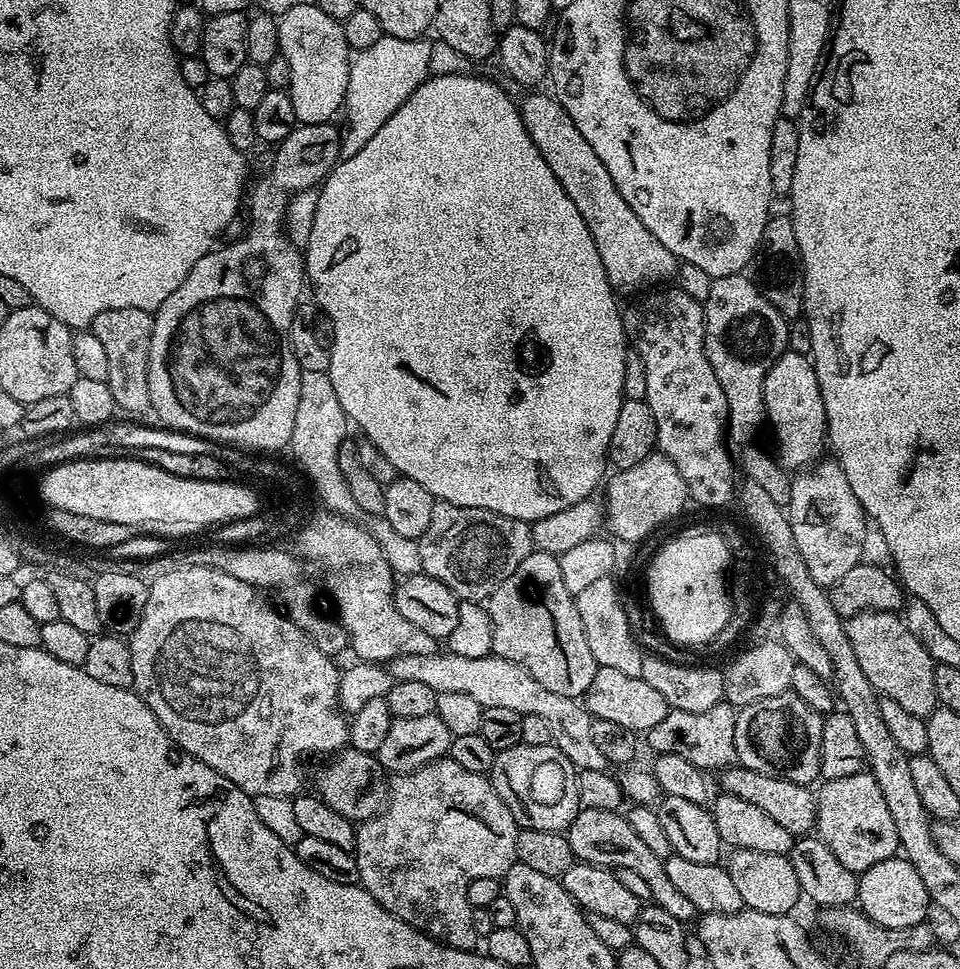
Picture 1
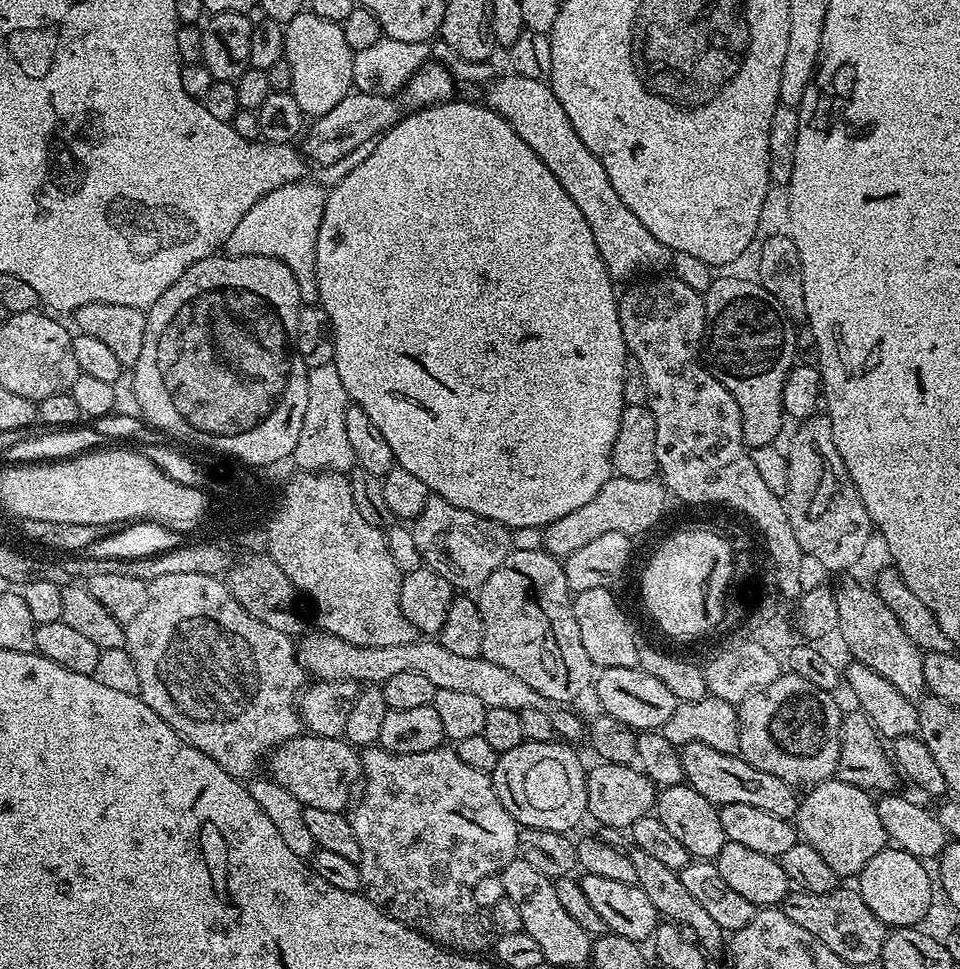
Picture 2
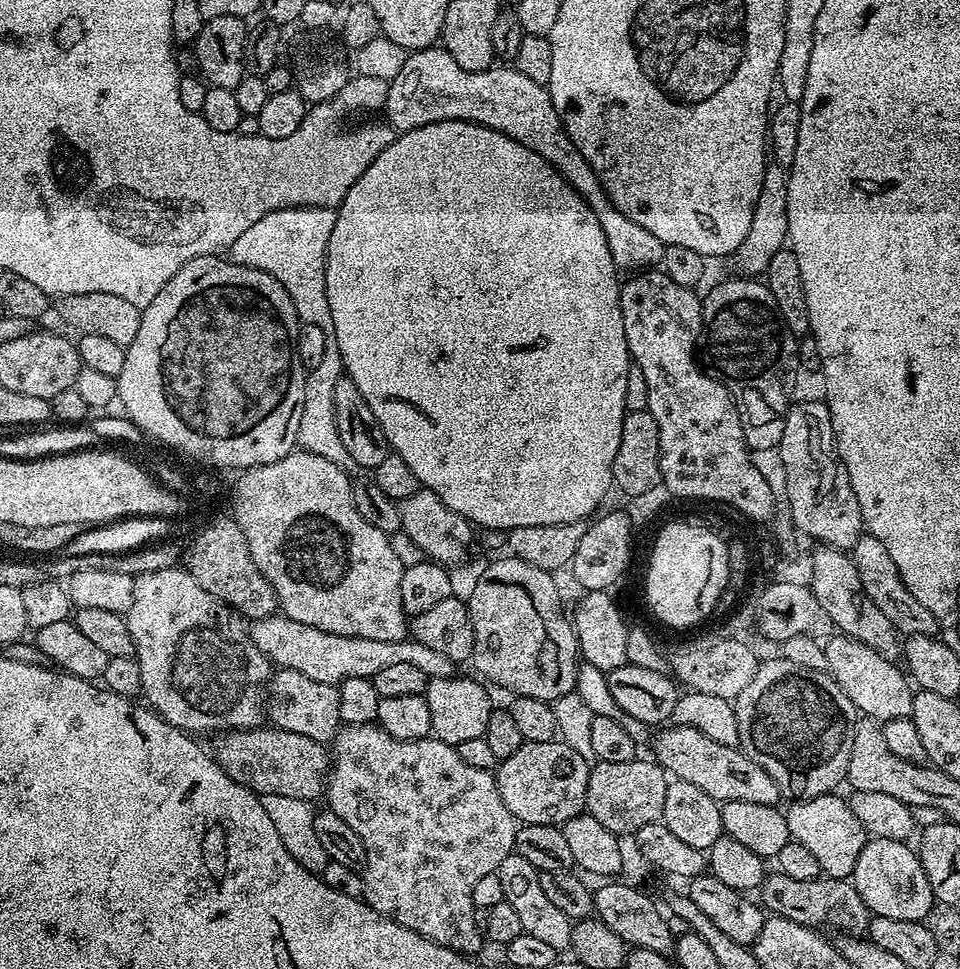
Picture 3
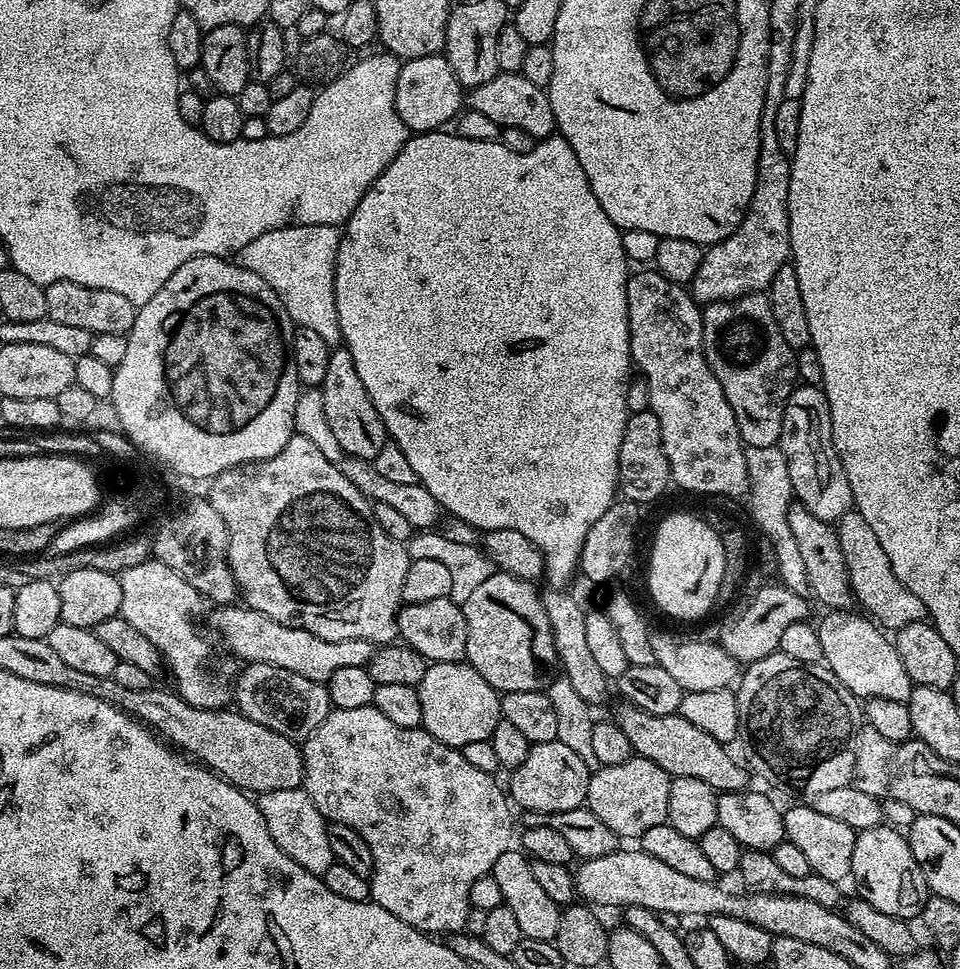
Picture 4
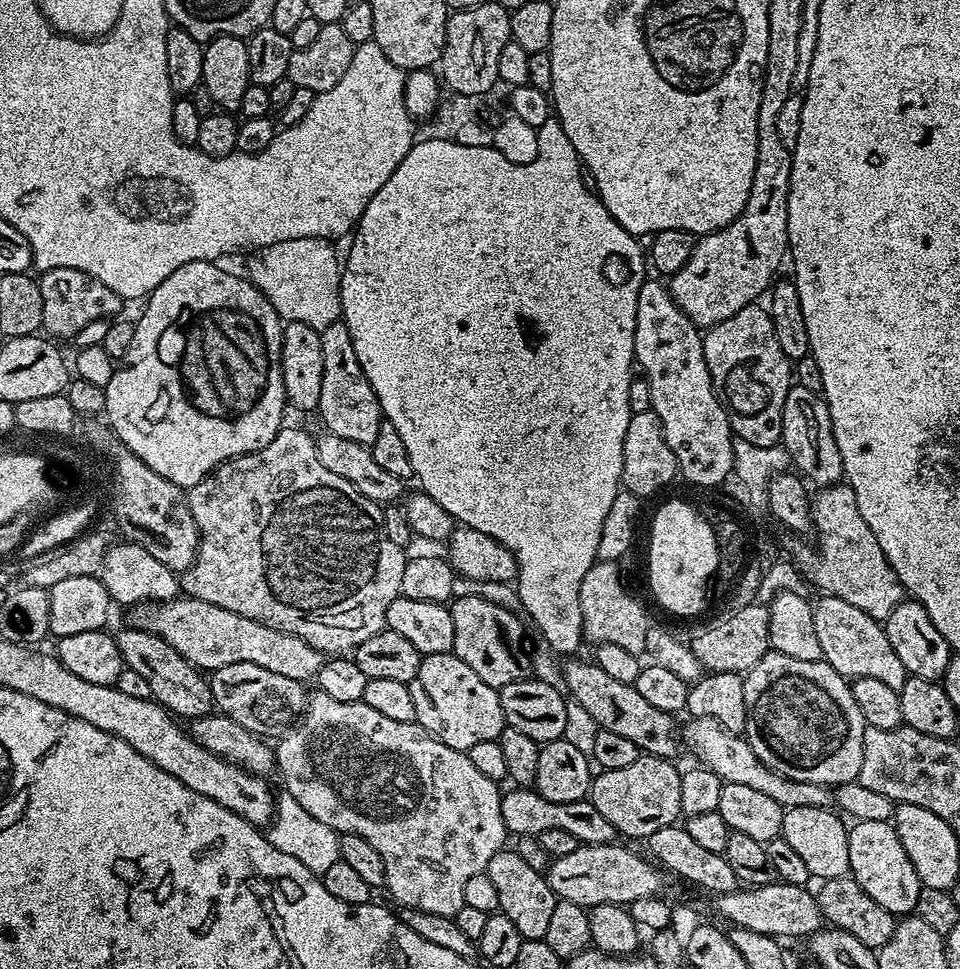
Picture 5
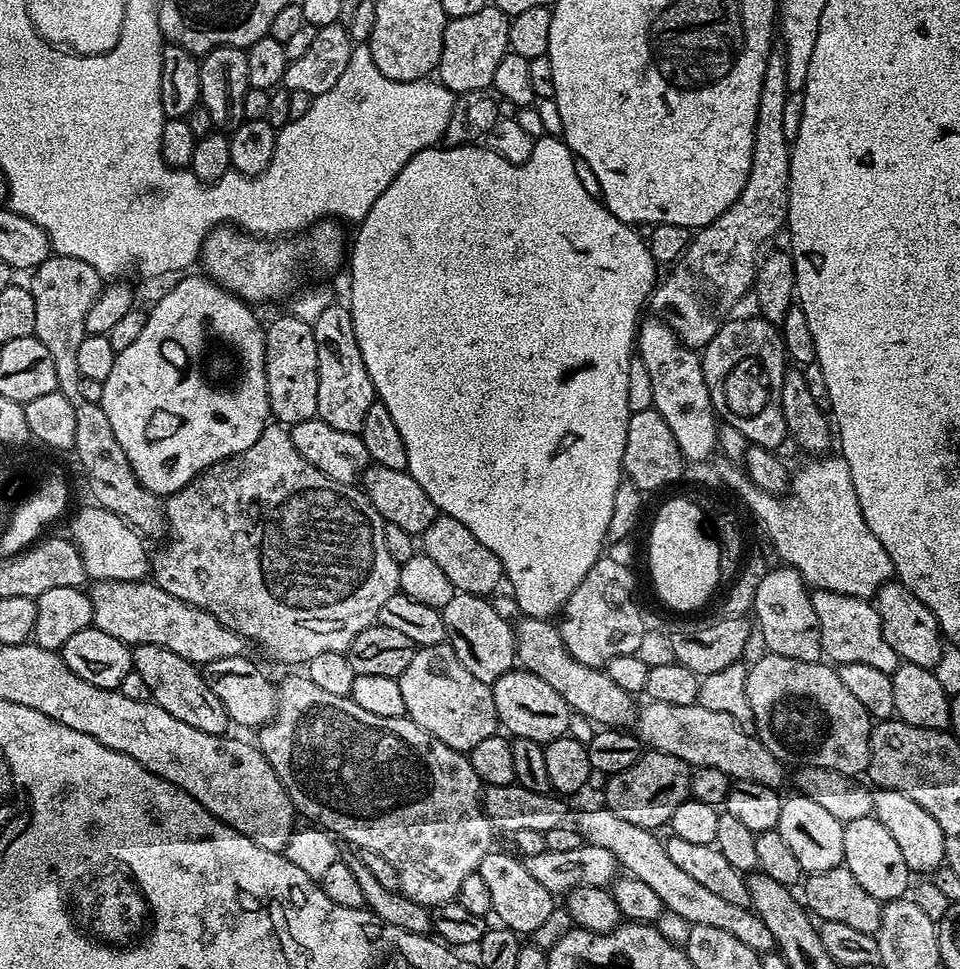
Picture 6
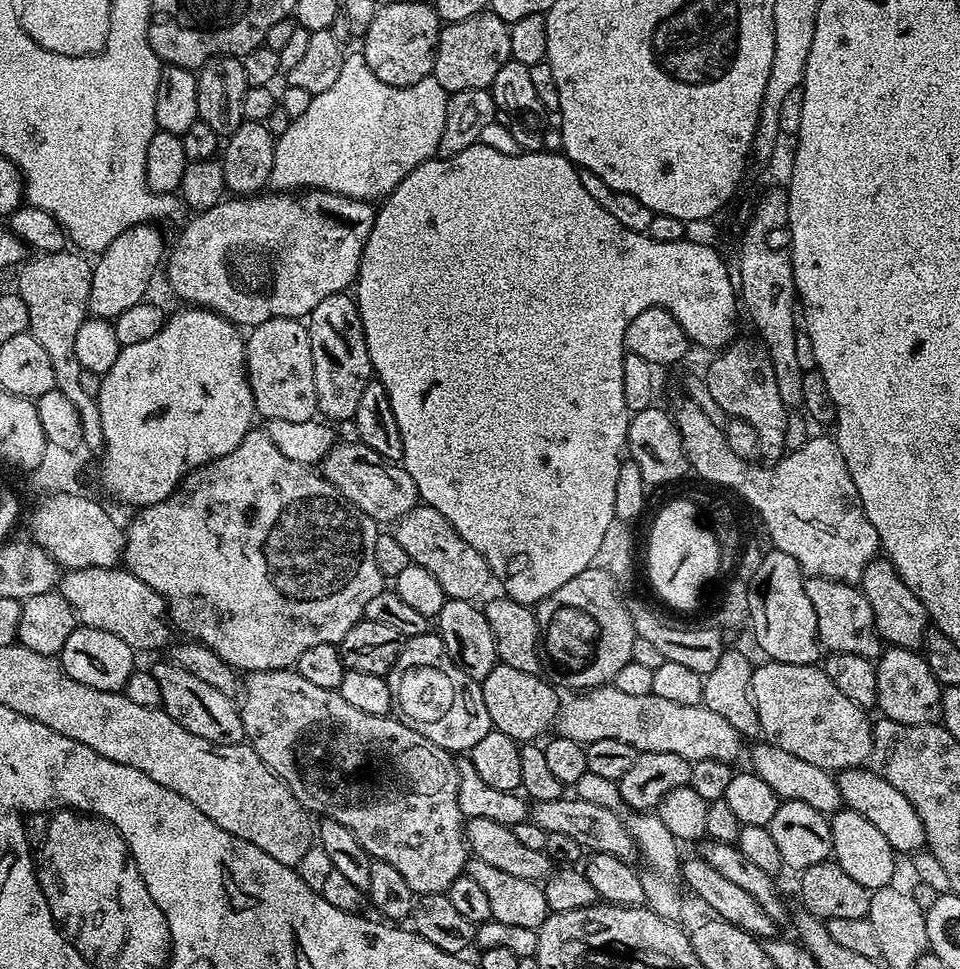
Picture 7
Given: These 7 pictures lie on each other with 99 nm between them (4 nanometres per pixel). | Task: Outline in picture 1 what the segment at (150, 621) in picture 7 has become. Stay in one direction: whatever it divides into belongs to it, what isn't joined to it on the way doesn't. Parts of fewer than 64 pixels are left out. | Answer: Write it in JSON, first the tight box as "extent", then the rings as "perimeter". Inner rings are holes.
{"extent":[390,650,609,771],"perimeter":[[[442,650],[434,655],[406,655],[394,658],[390,662],[393,681],[426,682],[430,690],[436,693],[466,694],[474,698],[482,707],[499,706],[505,710],[518,710],[518,714],[529,716],[538,714],[543,718],[552,731],[552,743],[570,758],[577,770],[605,771],[609,767],[606,758],[594,743],[592,729],[593,715],[579,699],[554,694],[554,690],[546,690],[542,682],[538,682],[522,666],[510,662],[495,654],[482,658],[462,658],[462,654],[454,654]]]}

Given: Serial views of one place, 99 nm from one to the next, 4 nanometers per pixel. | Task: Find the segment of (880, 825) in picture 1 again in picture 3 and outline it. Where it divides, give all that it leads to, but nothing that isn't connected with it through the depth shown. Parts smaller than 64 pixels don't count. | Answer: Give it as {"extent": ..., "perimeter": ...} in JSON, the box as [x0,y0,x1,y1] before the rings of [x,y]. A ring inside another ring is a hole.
{"extent":[786,794,868,880],"perimeter":[[[829,794],[798,800],[787,805],[786,815],[792,839],[797,840],[806,850],[814,853],[821,873],[832,876],[836,880],[847,880],[851,877],[854,866],[858,866],[858,854],[862,854],[864,843],[868,841],[868,831],[854,818],[854,810],[850,810],[847,799],[840,794]]]}

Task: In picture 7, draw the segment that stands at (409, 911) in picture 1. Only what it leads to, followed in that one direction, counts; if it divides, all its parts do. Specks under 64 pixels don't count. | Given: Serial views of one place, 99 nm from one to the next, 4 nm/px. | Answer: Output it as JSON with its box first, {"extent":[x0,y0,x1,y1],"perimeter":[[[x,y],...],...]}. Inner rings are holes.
{"extent":[238,668,470,893],"perimeter":[[[286,668],[247,673],[242,680],[242,695],[239,697],[238,707],[244,723],[244,735],[247,743],[260,755],[262,762],[266,762],[268,769],[279,776],[281,782],[290,790],[290,794],[294,794],[294,798],[302,805],[304,811],[309,814],[317,812],[317,817],[329,816],[334,818],[334,822],[342,822],[342,826],[346,826],[346,830],[353,832],[360,845],[367,850],[373,860],[390,862],[390,866],[394,866],[394,870],[398,870],[398,874],[402,874],[402,878],[406,878],[406,886],[410,886],[412,893],[447,893],[450,882],[454,882],[454,878],[458,878],[465,871],[470,859],[470,845],[466,839],[466,817],[460,813],[458,806],[458,770],[453,753],[434,746],[434,742],[430,742],[430,738],[422,738],[422,734],[418,734],[418,730],[414,730],[412,725],[403,719],[392,714],[386,716],[365,714],[364,711],[350,706],[350,702],[346,702],[346,698],[342,698],[339,690],[313,686],[294,670]]]}

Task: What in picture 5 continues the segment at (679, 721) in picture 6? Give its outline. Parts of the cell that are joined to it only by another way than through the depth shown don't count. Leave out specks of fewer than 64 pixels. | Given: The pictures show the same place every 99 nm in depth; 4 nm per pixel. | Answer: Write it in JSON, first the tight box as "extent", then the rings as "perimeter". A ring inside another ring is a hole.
{"extent":[682,718,834,810],"perimeter":[[[712,718],[689,719],[688,725],[682,728],[682,744],[689,748],[697,756],[699,763],[706,768],[712,768],[714,774],[718,774],[721,780],[730,784],[750,786],[754,790],[762,790],[762,794],[774,798],[786,810],[794,806],[818,806],[828,808],[833,803],[834,796],[825,785],[811,784],[810,782],[794,782],[779,776],[774,770],[770,770],[754,754],[754,750],[748,745],[743,735],[726,730],[718,726]]]}

